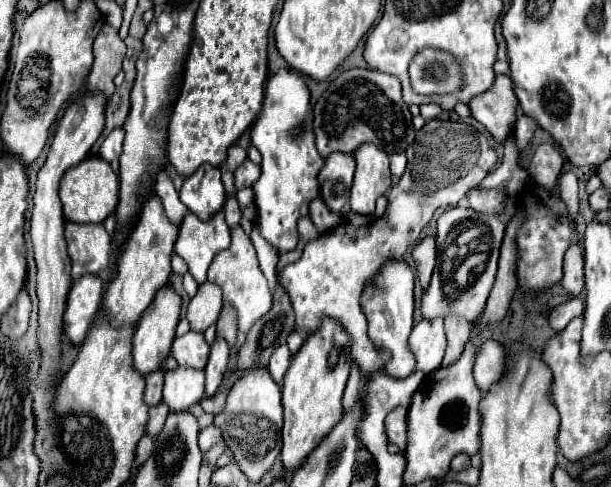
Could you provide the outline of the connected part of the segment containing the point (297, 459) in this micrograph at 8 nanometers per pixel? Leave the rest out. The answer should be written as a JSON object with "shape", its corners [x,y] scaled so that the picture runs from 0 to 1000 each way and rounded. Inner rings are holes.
{"shape":[[[534,653],[517,686],[530,710],[498,710],[481,731],[465,768],[462,784],[462,834],[465,834],[465,879],[462,879],[462,949],[468,965],[484,965],[498,940],[524,912],[524,903],[543,883],[560,858],[560,805],[576,760],[573,694],[563,674],[543,653]]]}

